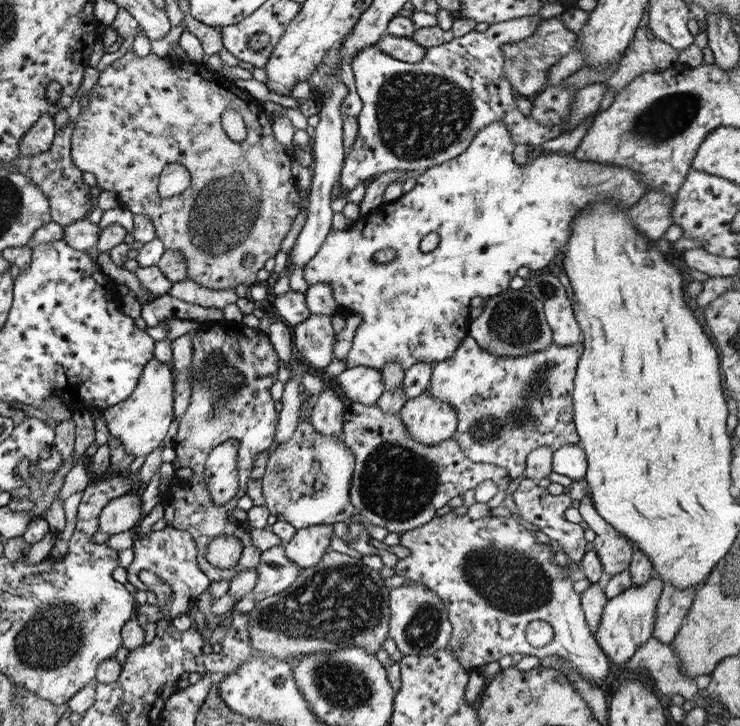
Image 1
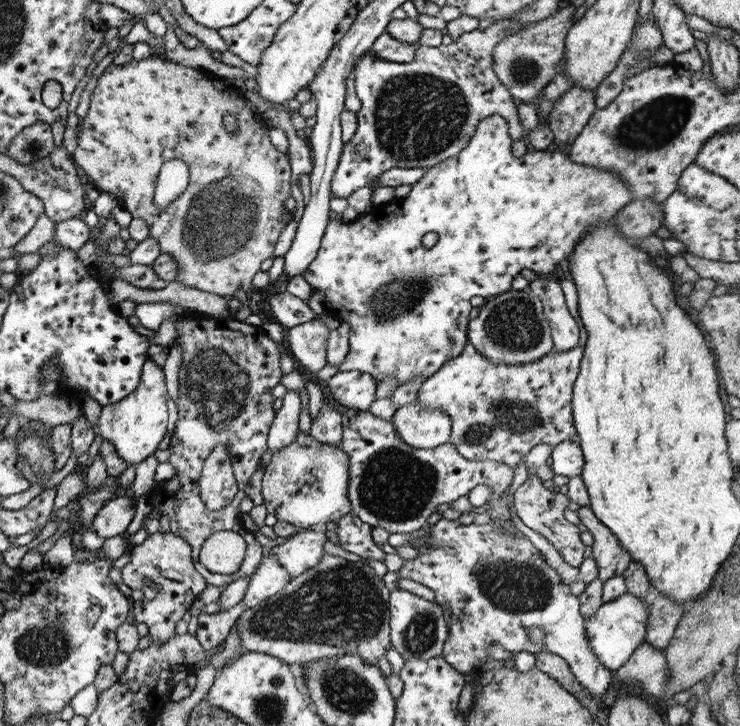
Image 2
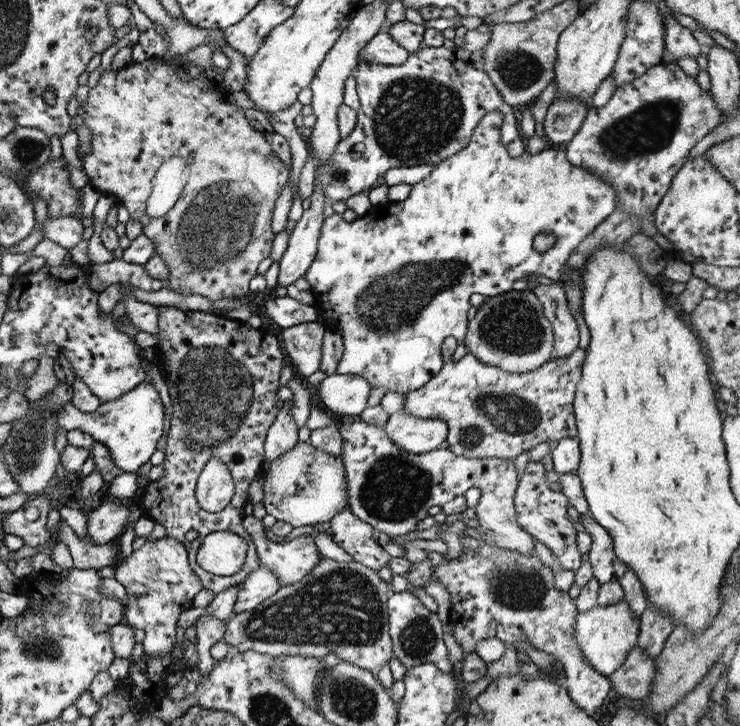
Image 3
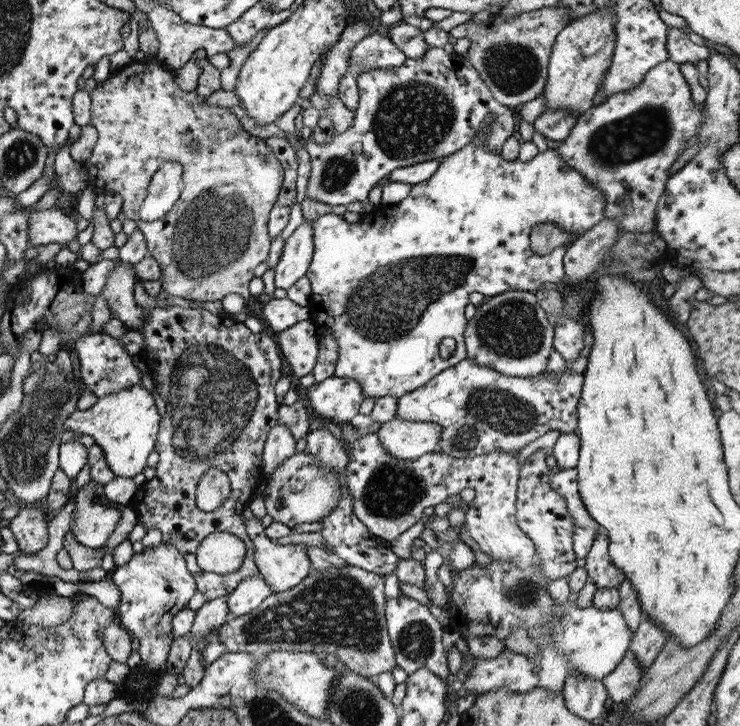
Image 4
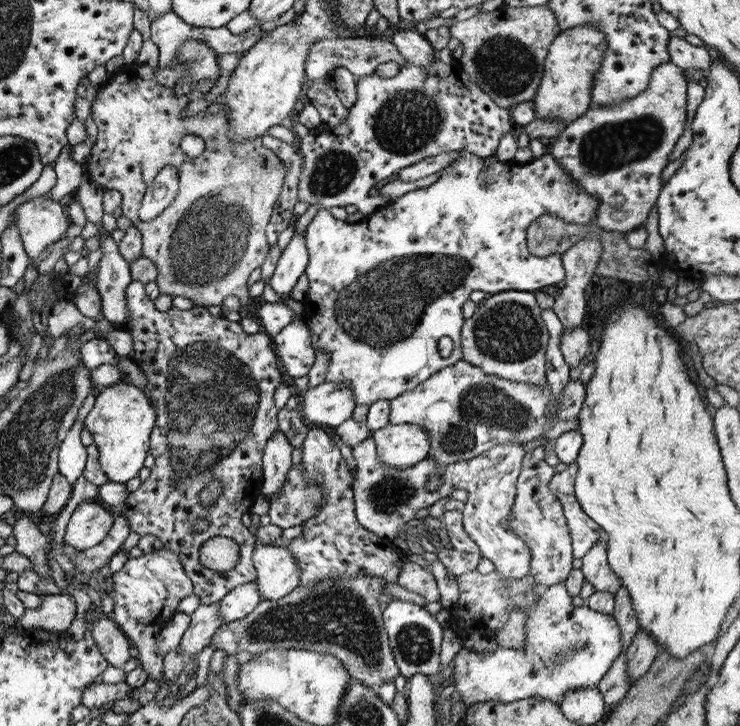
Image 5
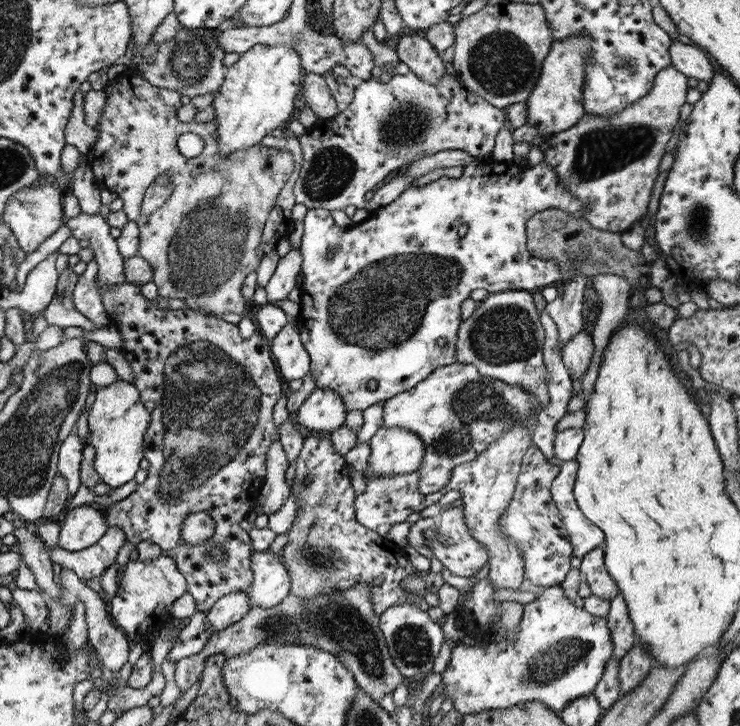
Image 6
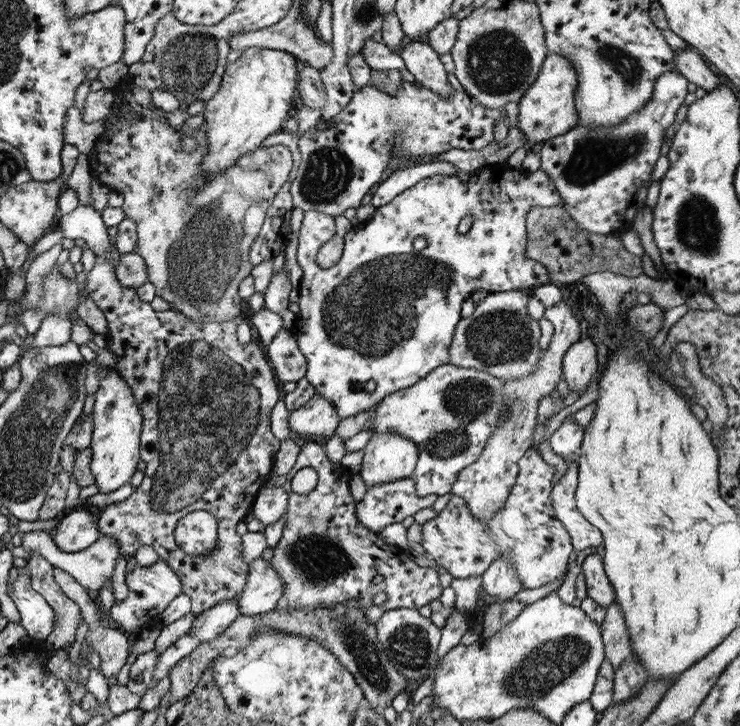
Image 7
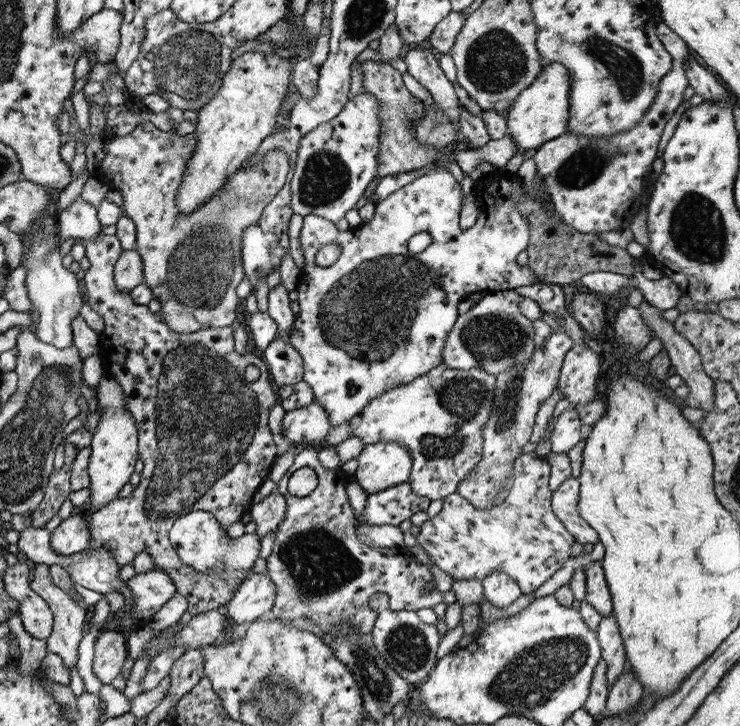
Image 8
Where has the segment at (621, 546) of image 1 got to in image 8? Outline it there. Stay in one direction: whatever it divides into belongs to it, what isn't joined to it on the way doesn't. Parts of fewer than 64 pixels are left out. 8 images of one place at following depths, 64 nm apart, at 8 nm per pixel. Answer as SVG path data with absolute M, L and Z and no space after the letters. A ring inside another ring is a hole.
M599 561L589 563L583 568L586 580L585 599L601 616L612 612L612 602L607 592L607 583Z

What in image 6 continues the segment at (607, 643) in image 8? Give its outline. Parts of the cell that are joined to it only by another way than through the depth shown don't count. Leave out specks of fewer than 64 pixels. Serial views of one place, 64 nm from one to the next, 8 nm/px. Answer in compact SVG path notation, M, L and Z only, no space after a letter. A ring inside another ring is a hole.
M619 593L609 600L609 610L605 620L612 642L612 657L619 659L637 642L628 608Z

